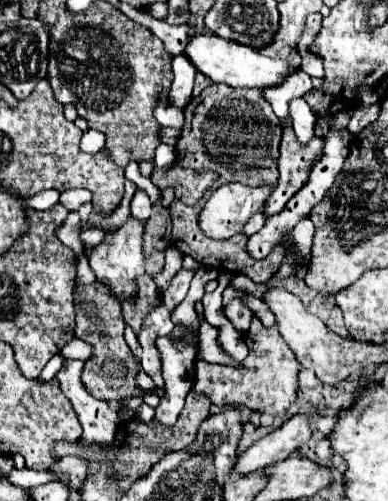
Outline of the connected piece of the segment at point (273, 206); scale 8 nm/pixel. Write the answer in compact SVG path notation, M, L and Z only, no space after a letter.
M282 119L282 141L280 141L280 157L278 157L278 183L272 189L270 197L266 199L262 213L266 217L272 217L284 209L288 199L304 187L308 173L312 169L312 159L320 155L324 149L324 139L314 137L306 149L298 145L292 121Z

